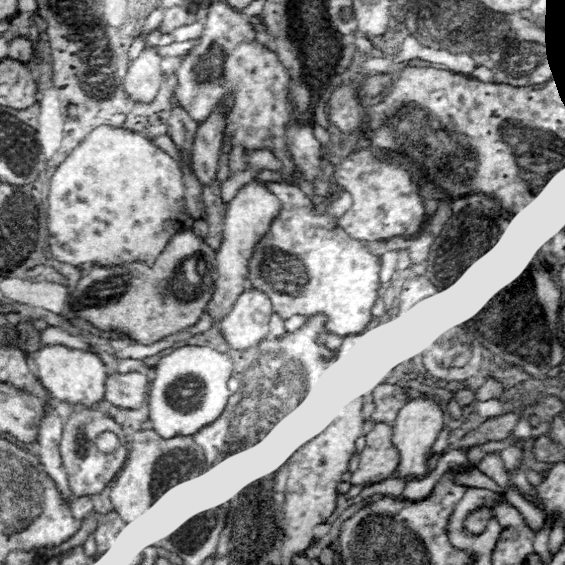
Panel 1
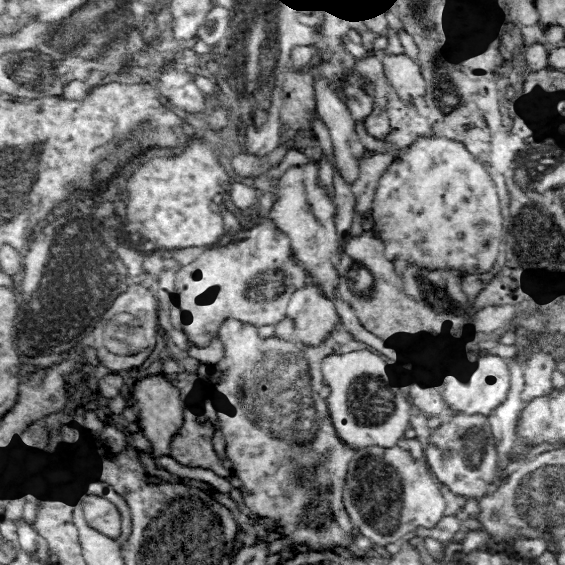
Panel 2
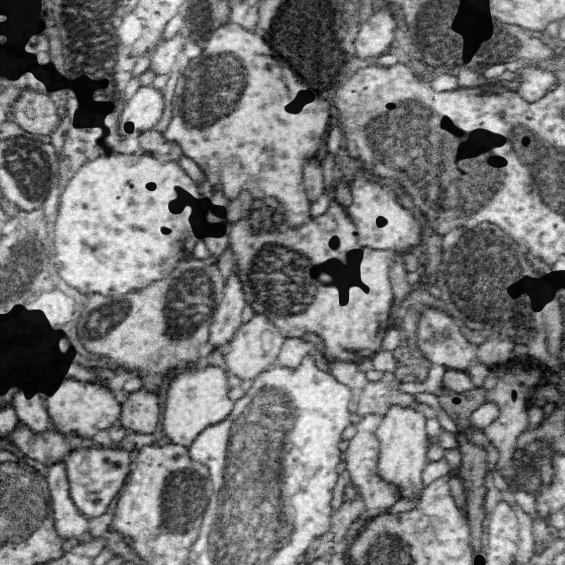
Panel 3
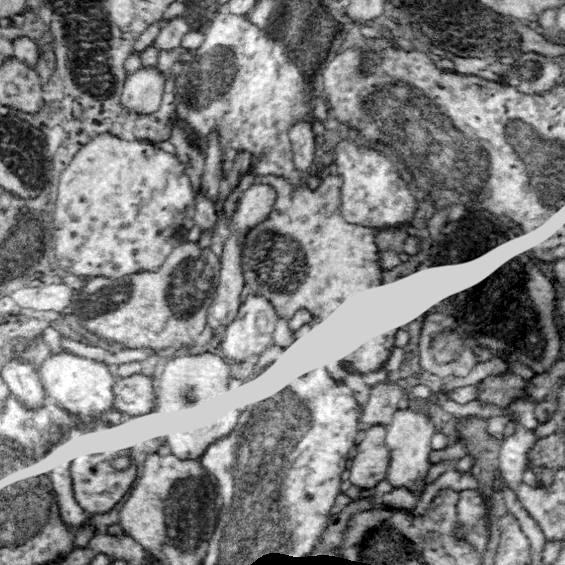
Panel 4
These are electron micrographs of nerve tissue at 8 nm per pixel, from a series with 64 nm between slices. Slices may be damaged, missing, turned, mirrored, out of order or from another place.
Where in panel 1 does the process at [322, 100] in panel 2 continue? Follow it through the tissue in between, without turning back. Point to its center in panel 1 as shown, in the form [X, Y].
[207, 140]

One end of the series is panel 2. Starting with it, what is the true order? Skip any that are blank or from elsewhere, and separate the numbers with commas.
2, 1, 4, 3

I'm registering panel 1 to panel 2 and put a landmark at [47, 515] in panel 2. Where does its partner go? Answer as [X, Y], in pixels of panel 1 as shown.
[527, 528]

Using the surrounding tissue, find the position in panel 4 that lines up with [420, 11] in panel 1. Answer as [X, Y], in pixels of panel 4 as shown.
[419, 0]

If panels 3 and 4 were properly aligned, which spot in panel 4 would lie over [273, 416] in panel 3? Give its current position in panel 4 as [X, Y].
[278, 427]

